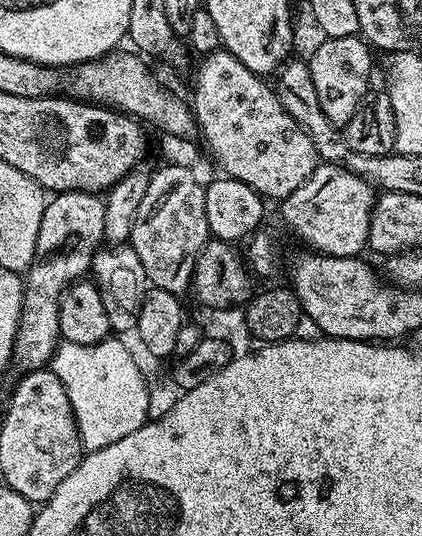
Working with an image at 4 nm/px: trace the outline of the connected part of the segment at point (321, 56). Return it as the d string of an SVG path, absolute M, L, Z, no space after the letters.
M351 35L320 41L312 59L307 60L310 77L314 77L314 90L318 93L318 105L322 105L322 113L326 113L330 122L337 125L348 123L365 95L369 94L372 54L373 48L360 35Z

